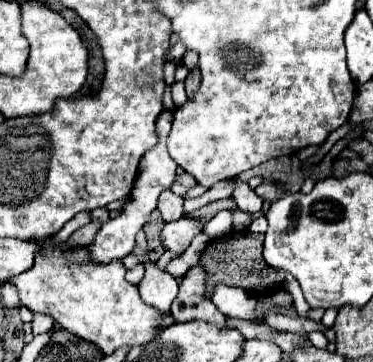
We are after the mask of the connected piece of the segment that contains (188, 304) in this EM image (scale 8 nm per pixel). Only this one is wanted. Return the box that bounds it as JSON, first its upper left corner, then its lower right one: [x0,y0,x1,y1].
[171,266,225,326]

